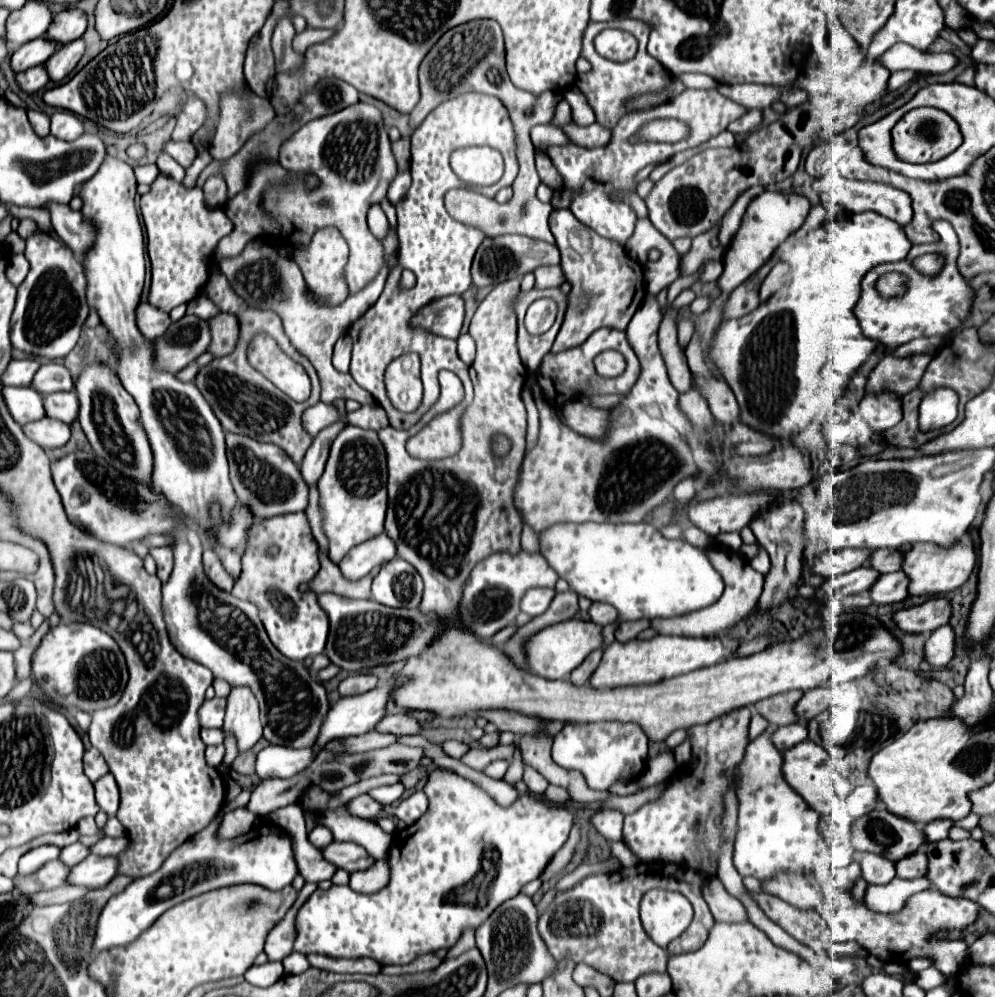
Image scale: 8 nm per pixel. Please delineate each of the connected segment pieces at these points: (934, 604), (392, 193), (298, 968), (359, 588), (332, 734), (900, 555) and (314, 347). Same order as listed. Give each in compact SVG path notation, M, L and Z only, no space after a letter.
M934 596L934 598L918 604L918 606L898 610L894 614L894 620L896 620L898 628L902 628L906 632L930 634L936 628L948 624L950 616L952 616L950 600L942 598L942 596Z
M408 170L406 172L398 172L396 178L392 180L390 188L388 188L388 200L392 204L396 204L406 194L408 188L410 188L410 172Z
M292 952L288 958L282 960L282 964L284 964L286 974L302 974L310 968L310 962L308 962L306 954L300 954L300 952Z
M318 550L318 556L320 556L320 572L308 584L300 584L300 590L312 590L316 594L334 592L348 598L370 598L370 584L374 572L368 574L364 580L360 580L360 584L352 584L344 580L340 568L322 550Z
M378 686L372 692L360 696L340 698L328 712L324 720L324 728L320 730L320 738L312 747L316 756L326 742L344 736L360 736L372 732L378 722L386 716L388 704L388 688Z
M880 548L872 554L870 562L874 568L880 568L882 574L898 572L904 564L904 552L900 548Z
M388 232L386 238L380 240L384 246L384 264L380 268L380 272L376 274L376 278L372 282L368 282L366 287L355 295L349 296L344 303L336 308L327 308L322 310L318 304L314 304L308 296L308 288L304 284L302 272L298 268L296 262L292 262L290 258L282 256L272 244L264 242L262 238L254 238L246 244L246 248L234 256L234 258L222 258L220 260L220 270L222 274L228 278L228 282L232 284L234 292L244 298L246 304L250 304L252 308L260 308L260 310L272 310L276 312L282 320L284 320L284 328L286 334L290 338L290 342L304 354L308 356L308 360L314 364L320 382L322 382L322 402L332 402L338 398L352 398L360 404L374 404L374 396L370 392L366 392L364 388L360 388L354 378L350 374L342 374L332 366L332 350L336 340L348 330L348 326L360 318L380 296L386 276L388 276L388 266L390 266L390 258L396 254L398 248L398 234L396 232Z

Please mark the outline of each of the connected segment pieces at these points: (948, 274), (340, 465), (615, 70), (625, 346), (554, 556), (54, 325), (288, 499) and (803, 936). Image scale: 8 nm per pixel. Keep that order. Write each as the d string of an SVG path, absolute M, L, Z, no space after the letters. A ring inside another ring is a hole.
M936 222L934 224L936 232L940 234L938 242L930 244L916 244L908 258L896 264L880 264L880 268L872 268L868 272L868 278L864 278L864 296L860 298L860 304L856 306L856 316L860 320L862 332L876 340L880 348L890 354L898 346L914 340L914 338L928 338L928 336L938 336L942 340L948 340L952 332L966 322L966 318L972 314L972 302L976 298L972 286L964 280L964 276L958 272L956 260L958 260L958 238L954 228L948 222ZM926 252L938 252L946 256L946 266L936 278L924 278L910 266L910 258L916 258ZM888 272L898 272L906 276L904 292L902 296L882 296L876 288L876 282L880 280L882 274Z
M346 426L332 442L326 470L318 480L322 530L328 538L328 556L338 564L350 548L380 536L386 514L386 454L374 430Z
M614 20L614 22L592 22L588 26L588 30L584 32L584 44L582 44L582 56L592 64L592 70L588 74L580 74L576 80L576 86L580 88L580 92L584 92L590 108L596 114L596 122L606 126L606 128L614 128L616 120L620 116L624 116L628 110L624 108L624 102L632 96L644 94L644 92L658 92L662 90L668 80L670 74L664 70L664 66L656 60L652 60L652 56L648 56L646 52L646 42L648 42L648 26L640 24L640 20ZM604 28L620 28L630 32L636 40L638 40L638 54L632 60L626 62L612 62L602 58L596 48L594 48L594 38L598 36L598 32L602 32Z
M600 328L596 330L580 348L576 350L568 350L568 352L560 352L560 354L548 354L542 364L540 364L540 370L538 370L538 382L542 384L544 388L544 394L546 394L546 400L550 402L550 406L560 406L562 402L570 400L570 398L576 398L580 396L580 392L592 392L592 394L628 394L630 388L636 384L640 376L640 362L638 362L638 356L634 354L632 346L628 344L626 340L626 332L620 332L620 330L614 330L614 328ZM604 350L618 350L628 366L624 370L622 376L618 378L610 378L610 380L600 380L596 374L594 374L594 364L592 360L596 358L596 354L604 352Z
M558 524L540 536L540 550L574 592L592 602L612 604L618 610L618 620L604 628L606 646L614 642L614 632L622 622L682 616L714 604L724 590L722 576L708 558L710 548L696 548L684 540L668 540L652 524Z
M38 228L26 238L24 256L30 262L30 274L18 286L16 308L10 326L12 346L30 356L64 358L76 346L80 330L90 314L84 268L62 240L56 240Z
M226 432L226 452L230 462L230 480L242 504L252 504L256 516L272 518L278 514L300 512L308 504L308 488L300 480L300 470L276 444L264 444L250 436Z
M754 894L754 900L760 902L766 916L770 916L792 938L806 944L814 952L828 950L834 956L852 956L858 948L856 944L832 944L828 940L826 920L814 910L800 910L772 894Z

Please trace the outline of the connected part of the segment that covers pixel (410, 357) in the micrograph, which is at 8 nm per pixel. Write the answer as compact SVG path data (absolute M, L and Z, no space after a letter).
M416 352L396 358L386 370L386 388L400 412L414 412L422 400L420 356Z

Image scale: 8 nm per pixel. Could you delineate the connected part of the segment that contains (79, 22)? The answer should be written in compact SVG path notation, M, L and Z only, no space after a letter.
M66 8L60 14L56 14L56 20L50 24L46 36L52 36L52 40L60 40L60 44L68 44L72 40L78 40L88 26L88 16L80 8Z

